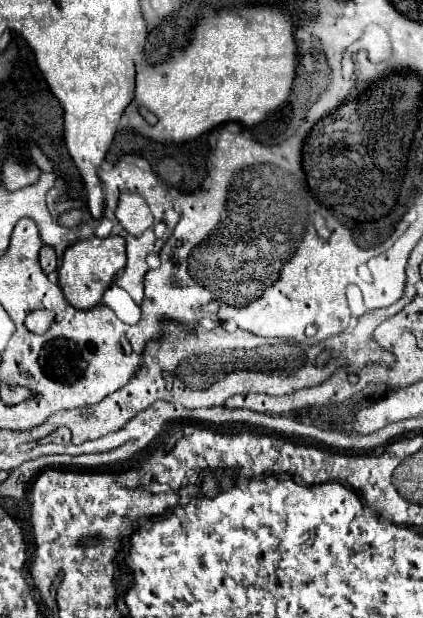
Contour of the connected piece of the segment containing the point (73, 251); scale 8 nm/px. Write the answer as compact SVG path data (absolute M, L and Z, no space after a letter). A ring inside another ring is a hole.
M109 236L109 238L87 238L71 244L65 254L59 272L59 286L65 294L65 300L77 308L87 310L101 302L103 292L113 284L117 272L125 268L125 238L123 236Z

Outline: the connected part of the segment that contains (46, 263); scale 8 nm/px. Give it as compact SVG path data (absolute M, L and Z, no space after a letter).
M43 246L41 252L39 252L39 264L41 264L41 270L45 274L51 274L57 270L57 256L55 256L55 250L51 246Z

